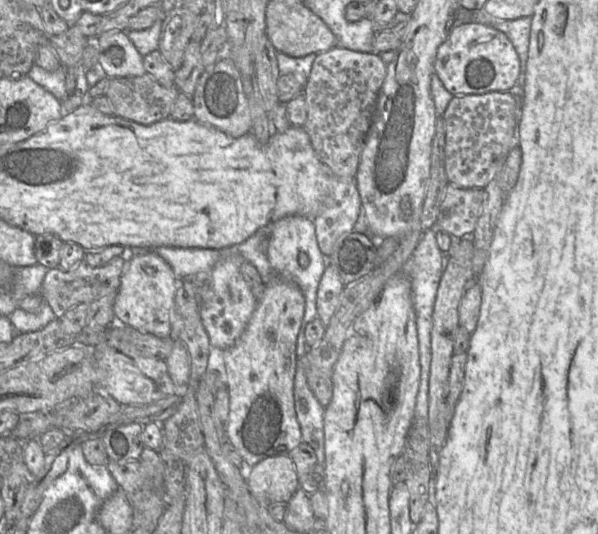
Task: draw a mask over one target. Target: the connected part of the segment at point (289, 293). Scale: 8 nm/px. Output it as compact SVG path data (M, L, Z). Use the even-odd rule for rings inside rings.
M280 276L265 285L264 293L236 343L223 350L226 386L229 393L229 418L226 436L242 457L245 467L261 460L289 453L302 441L294 403L294 377L297 364L297 337L302 325L305 298L301 289Z

